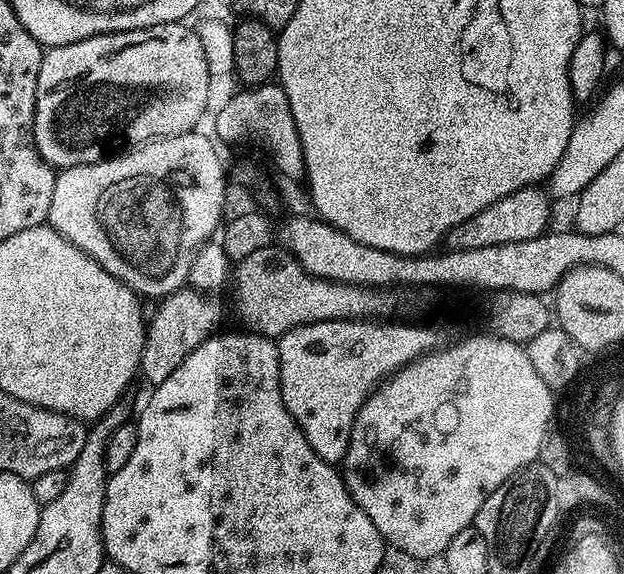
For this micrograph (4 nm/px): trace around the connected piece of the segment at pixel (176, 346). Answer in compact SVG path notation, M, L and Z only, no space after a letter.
M184 286L158 301L156 308L159 309L152 316L150 313L146 321L147 333L139 363L139 372L148 380L148 385L154 386L172 379L178 373L175 371L183 368L185 358L194 354L201 342L220 331L223 312L215 299L214 295Z

